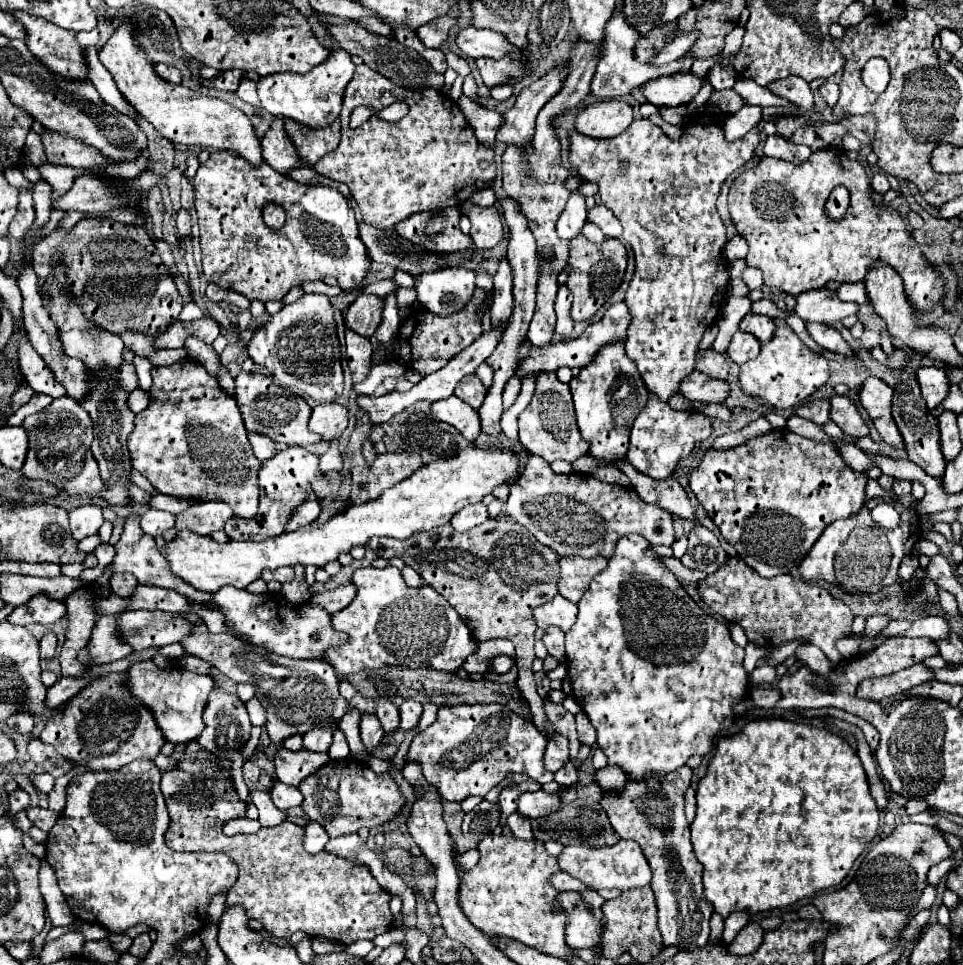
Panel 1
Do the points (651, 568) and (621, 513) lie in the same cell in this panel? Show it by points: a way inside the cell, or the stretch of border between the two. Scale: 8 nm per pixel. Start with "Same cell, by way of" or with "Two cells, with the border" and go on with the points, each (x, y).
Two cells, with the border (608, 560), (613, 556), (621, 537), (628, 534), (636, 533), (642, 535), (654, 546)

